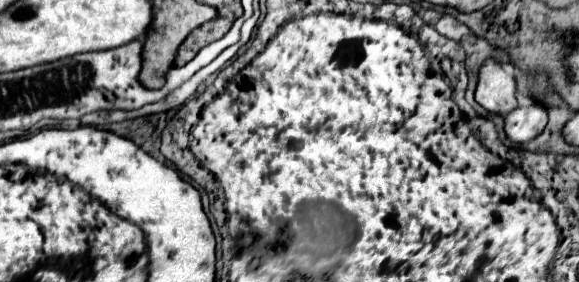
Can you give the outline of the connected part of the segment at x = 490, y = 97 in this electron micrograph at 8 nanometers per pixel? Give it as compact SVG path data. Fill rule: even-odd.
M486 59L478 73L478 87L476 87L476 101L484 107L496 107L502 113L516 109L516 79L508 73L498 59Z

